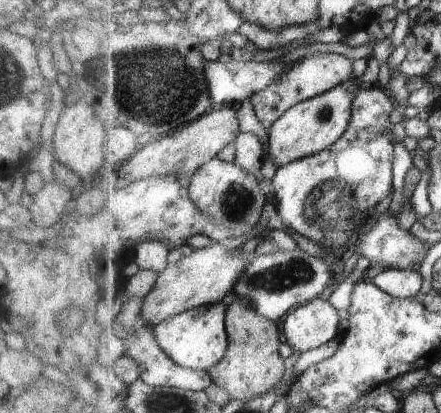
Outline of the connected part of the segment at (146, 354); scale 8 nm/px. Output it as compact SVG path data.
M139 328L130 342L124 343L140 365L141 377L154 387L178 387L185 391L203 391L213 383L208 371L189 369L176 364L156 340L153 328Z

